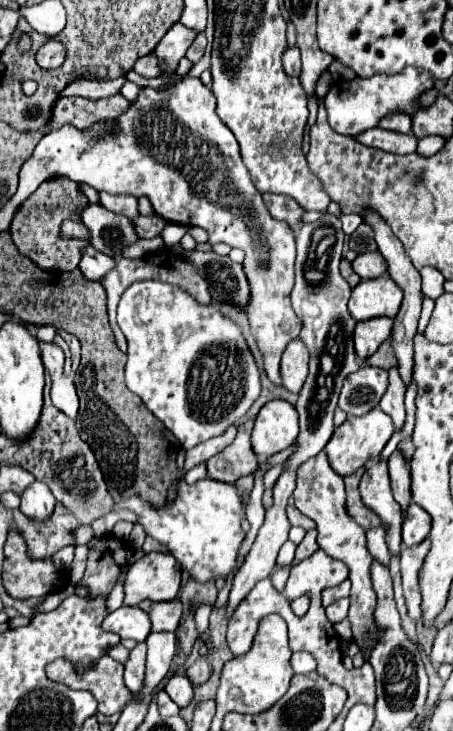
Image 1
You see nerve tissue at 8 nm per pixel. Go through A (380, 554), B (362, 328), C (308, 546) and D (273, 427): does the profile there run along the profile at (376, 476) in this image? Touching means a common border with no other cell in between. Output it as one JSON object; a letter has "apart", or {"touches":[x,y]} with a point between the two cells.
{"A":{"touches":[385,540]},"B":"apart","C":"apart","D":"apart"}

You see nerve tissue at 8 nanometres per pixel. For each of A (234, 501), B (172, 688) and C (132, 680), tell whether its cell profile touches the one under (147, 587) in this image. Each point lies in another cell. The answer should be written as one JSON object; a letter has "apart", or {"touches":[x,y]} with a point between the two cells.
{"A":{"touches":[176,560]},"B":"apart","C":"apart"}

